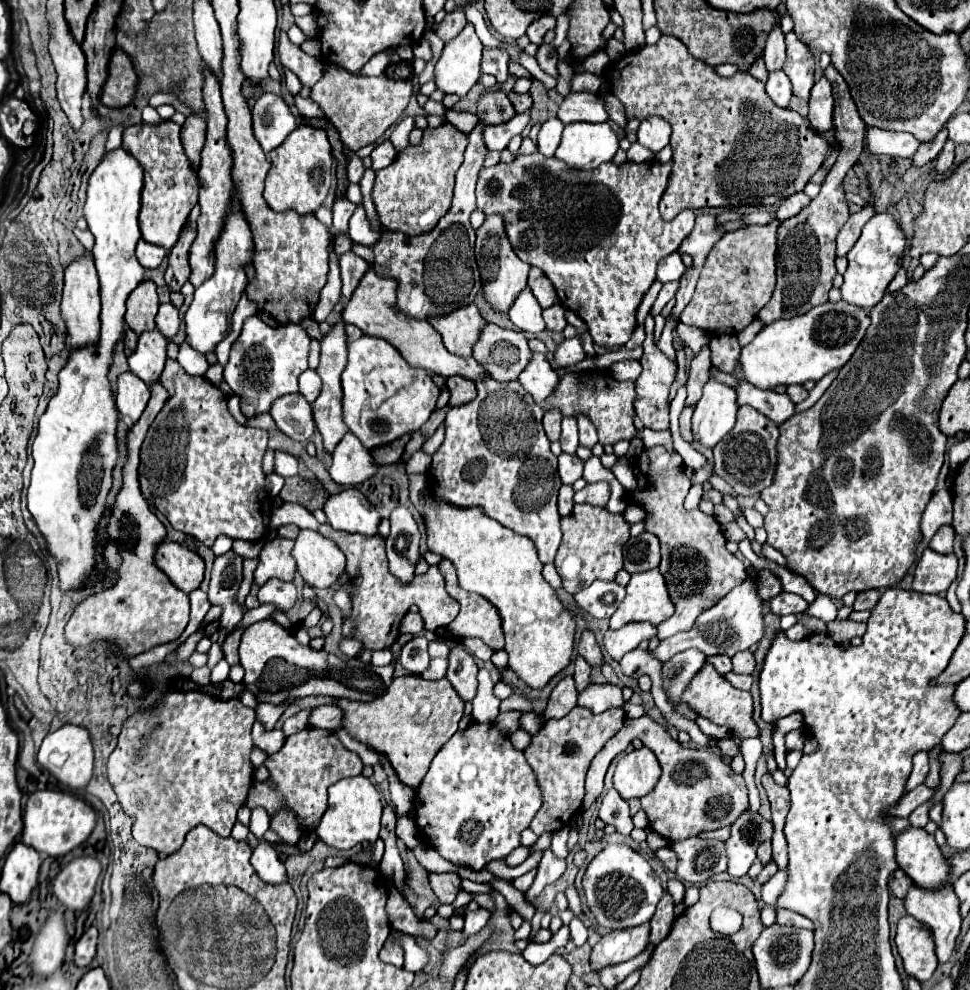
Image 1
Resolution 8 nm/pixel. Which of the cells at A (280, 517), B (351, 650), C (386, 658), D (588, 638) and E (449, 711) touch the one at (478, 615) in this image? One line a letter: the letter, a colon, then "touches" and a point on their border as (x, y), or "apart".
A: touches (449, 594)
B: apart
C: apart
D: apart
E: apart

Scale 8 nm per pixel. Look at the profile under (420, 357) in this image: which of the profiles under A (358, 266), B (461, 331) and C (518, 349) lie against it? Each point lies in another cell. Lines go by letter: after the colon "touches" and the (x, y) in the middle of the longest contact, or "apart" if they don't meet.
A: touches (356, 287)
B: touches (444, 345)
C: touches (482, 366)

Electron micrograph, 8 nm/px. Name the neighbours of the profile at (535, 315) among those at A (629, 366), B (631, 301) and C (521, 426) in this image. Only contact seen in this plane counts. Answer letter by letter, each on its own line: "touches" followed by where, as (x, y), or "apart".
A: apart
B: apart
C: apart

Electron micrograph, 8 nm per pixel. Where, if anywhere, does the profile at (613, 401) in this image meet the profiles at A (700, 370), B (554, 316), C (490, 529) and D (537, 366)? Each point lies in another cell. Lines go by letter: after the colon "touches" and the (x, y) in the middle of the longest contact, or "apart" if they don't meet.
A: apart
B: apart
C: apart
D: touches (552, 392)

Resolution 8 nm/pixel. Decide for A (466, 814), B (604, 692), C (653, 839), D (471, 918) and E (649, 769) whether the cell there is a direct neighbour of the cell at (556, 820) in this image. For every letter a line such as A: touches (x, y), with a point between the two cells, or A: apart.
A: touches (537, 785)
B: touches (601, 712)
C: apart
D: apart
E: apart

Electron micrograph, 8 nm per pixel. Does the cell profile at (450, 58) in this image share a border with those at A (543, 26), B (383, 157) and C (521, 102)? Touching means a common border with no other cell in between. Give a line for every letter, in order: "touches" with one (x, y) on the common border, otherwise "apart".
A: apart
B: apart
C: apart

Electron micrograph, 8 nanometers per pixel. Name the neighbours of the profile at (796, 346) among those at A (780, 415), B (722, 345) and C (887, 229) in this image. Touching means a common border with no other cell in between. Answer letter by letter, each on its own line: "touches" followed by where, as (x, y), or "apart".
A: touches (755, 385)
B: touches (738, 356)
C: touches (854, 305)

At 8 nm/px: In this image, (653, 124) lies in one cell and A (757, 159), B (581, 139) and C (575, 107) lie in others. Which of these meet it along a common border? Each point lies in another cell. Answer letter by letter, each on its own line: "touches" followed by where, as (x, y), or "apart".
A: touches (665, 121)
B: apart
C: apart

